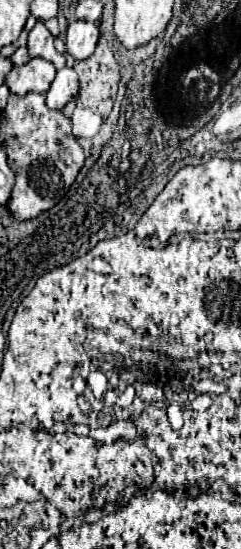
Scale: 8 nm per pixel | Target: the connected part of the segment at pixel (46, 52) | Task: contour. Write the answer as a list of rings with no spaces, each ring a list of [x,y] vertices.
[[[37,21],[35,27],[29,31],[27,47],[29,47],[31,57],[43,57],[43,59],[51,61],[55,65],[56,70],[60,70],[66,65],[64,56],[55,51],[53,35],[49,33],[49,29],[45,27],[43,21]]]

